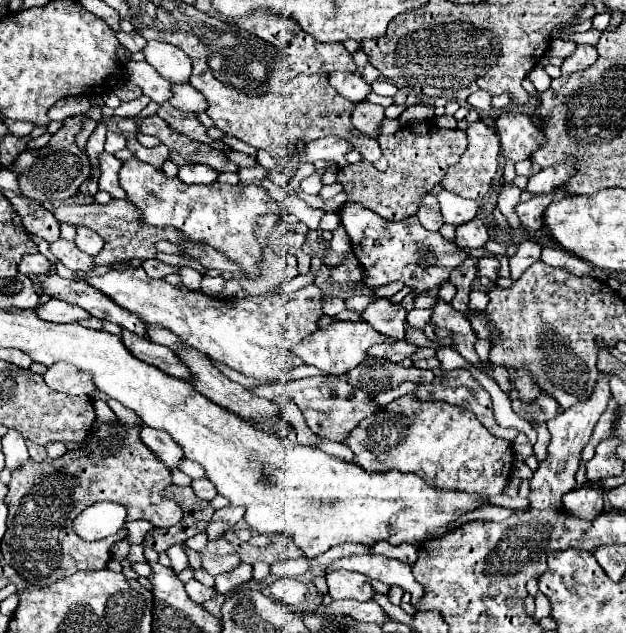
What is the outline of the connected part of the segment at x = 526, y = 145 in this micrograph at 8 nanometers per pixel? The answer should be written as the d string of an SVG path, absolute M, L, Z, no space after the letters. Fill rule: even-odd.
M506 111L494 121L494 127L500 137L502 155L508 161L524 161L530 157L534 147L542 145L542 135L526 113Z

